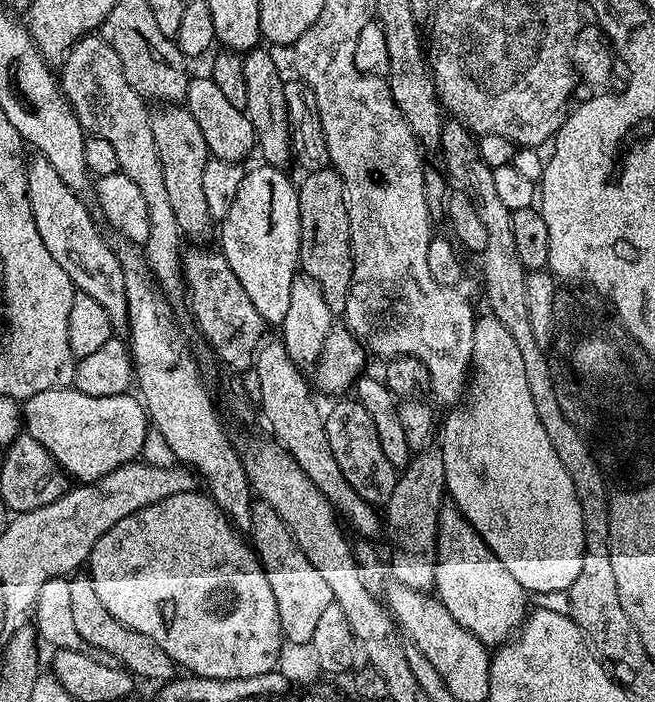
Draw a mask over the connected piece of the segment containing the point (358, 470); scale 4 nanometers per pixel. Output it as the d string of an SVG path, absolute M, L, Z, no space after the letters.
M340 398L333 404L336 405L326 412L324 425L334 462L338 462L338 470L367 504L387 505L390 494L394 494L398 469L390 466L382 445L378 443L378 430L374 430L374 420L354 398Z

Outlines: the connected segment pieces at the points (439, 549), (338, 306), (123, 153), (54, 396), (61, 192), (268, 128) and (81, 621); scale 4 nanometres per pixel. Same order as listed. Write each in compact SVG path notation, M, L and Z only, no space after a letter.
M451 502L445 503L444 507L440 509L438 518L434 595L442 606L446 606L446 610L450 610L450 618L454 618L454 622L458 622L463 628L470 630L470 634L474 634L474 638L478 638L489 650L495 650L500 645L509 643L519 633L530 611L529 593L524 591L518 578L514 578L510 574L510 570L506 570L506 566L502 566L502 562L496 557L494 550L490 550L490 546L486 546L486 542L480 537L478 530L474 530L474 526L470 526L467 518Z
M329 166L314 170L298 184L298 214L300 215L300 267L322 290L326 306L333 314L342 314L350 294L352 281L352 243L350 242L350 214L344 197L344 183Z
M89 34L82 37L69 50L62 67L64 67L62 91L76 112L78 122L83 126L85 133L106 138L106 142L110 142L110 146L114 146L120 167L119 172L126 178L130 178L130 182L134 182L135 186L138 186L142 198L145 199L146 210L149 211L149 238L142 245L142 251L153 280L156 281L165 297L173 298L172 296L178 295L179 292L181 295L186 288L182 267L182 247L180 248L182 237L176 215L173 208L170 207L170 198L166 195L166 182L162 179L162 162L158 158L158 146L154 146L154 130L152 129L149 105L144 97L138 95L134 90L134 86L130 86L130 82L126 82L126 74L122 74L122 62L118 62L118 54L114 54L112 47L99 34Z
M55 388L31 395L22 404L22 422L27 435L32 436L55 458L65 473L79 483L96 483L106 474L135 461L142 453L150 421L143 403L131 393L110 396L82 394L70 388Z
M33 155L27 161L28 197L34 214L34 222L38 226L38 234L42 234L42 242L46 242L46 250L54 254L54 262L70 274L73 285L79 291L95 298L102 310L110 318L113 329L124 330L128 326L128 303L126 302L126 278L122 278L122 266L116 257L115 247L104 241L102 233L96 229L88 208L81 197L62 182L58 170L50 166L46 157Z
M257 46L243 53L240 61L242 78L246 80L246 106L243 109L250 118L250 126L254 126L259 155L264 155L263 163L284 170L289 167L288 160L290 164L294 156L292 123L288 120L284 93L286 80L285 77L280 77L280 68L267 50L269 51L267 47Z
M73 575L68 580L68 585L74 626L78 629L78 634L82 634L85 645L89 649L97 648L110 654L113 661L128 669L133 677L139 679L141 676L144 680L163 682L177 675L177 664L172 661L170 654L166 654L166 650L162 650L162 646L158 646L158 642L154 642L154 638L146 638L146 634L138 634L138 630L130 630L130 626L118 622L118 618L114 618L114 614L110 614L110 610L102 606L98 593L94 591L94 582L89 580L87 575Z

